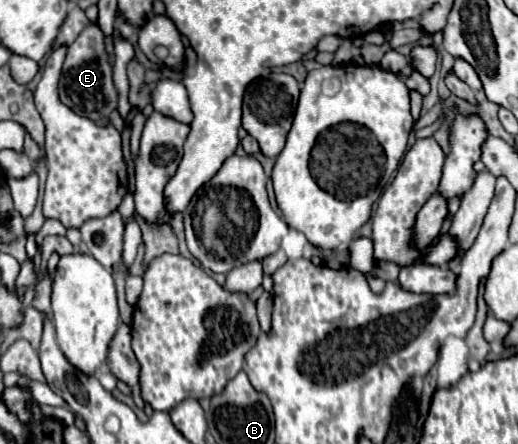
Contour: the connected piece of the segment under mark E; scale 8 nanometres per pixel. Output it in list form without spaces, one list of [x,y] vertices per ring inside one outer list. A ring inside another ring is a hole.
[[[89,23],[79,37],[67,47],[67,57],[63,63],[61,79],[59,79],[59,97],[61,101],[75,109],[87,111],[87,117],[99,125],[111,125],[111,113],[117,111],[117,89],[113,85],[111,73],[111,53],[107,51],[107,39],[99,27],[99,23]]]

